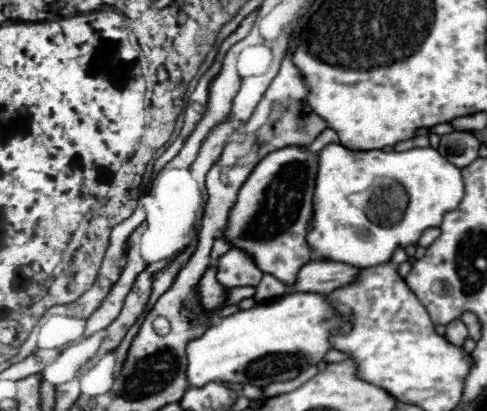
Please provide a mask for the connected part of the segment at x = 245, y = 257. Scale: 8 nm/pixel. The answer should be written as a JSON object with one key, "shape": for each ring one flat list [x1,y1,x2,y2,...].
{"shape":[[232,248,218,260,218,280,226,288,258,286,262,276,262,270,252,262,250,254,244,254,244,250]]}

